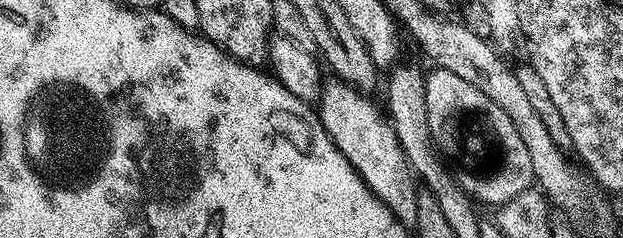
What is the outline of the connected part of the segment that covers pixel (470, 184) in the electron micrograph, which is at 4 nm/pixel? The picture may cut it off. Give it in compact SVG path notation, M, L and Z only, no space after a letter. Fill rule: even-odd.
M435 67L430 71L434 72L425 73L428 126L439 152L454 156L463 152L470 159L470 168L456 172L462 189L479 205L497 206L531 187L535 183L532 161L520 134L516 134L516 126L512 126L512 118L488 94L476 90L452 70Z

